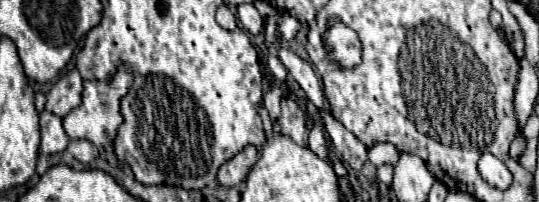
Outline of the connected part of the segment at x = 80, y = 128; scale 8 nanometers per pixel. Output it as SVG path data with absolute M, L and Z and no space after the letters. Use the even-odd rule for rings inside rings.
M119 63L113 77L109 81L83 81L83 103L75 107L67 119L63 117L63 127L69 139L87 139L95 147L109 147L123 125L123 115L121 115L121 99L129 95L133 83L133 73L125 63Z

